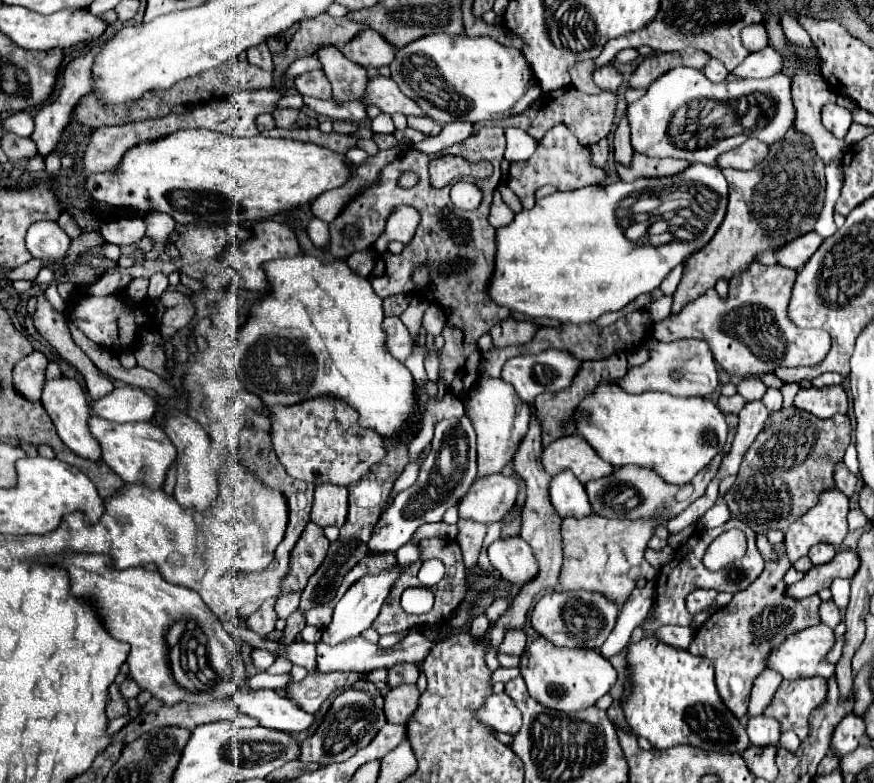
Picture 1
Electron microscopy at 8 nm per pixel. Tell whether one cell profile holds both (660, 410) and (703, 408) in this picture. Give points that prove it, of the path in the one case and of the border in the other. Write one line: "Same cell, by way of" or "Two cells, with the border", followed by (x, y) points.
Same cell, by way of (680, 405)

